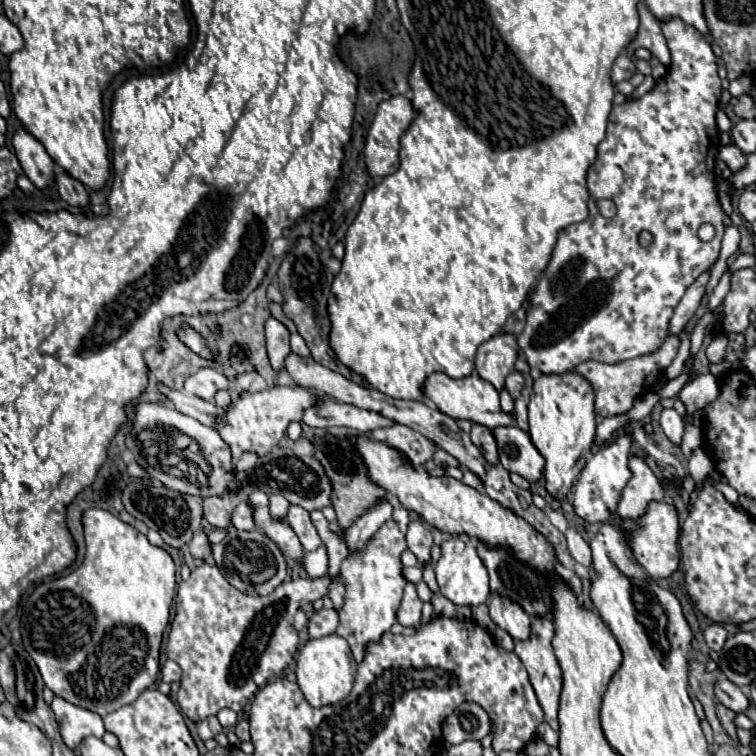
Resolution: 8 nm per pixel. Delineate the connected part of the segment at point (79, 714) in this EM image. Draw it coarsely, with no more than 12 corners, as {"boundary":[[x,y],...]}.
{"boundary":[[57,696],[51,702],[59,734],[69,750],[87,736],[103,738],[95,712]]}

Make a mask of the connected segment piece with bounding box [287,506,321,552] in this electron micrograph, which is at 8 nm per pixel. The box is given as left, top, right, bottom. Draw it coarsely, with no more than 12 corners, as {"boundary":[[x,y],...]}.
{"boundary":[[291,506],[287,522],[307,552],[321,546],[309,512]]}

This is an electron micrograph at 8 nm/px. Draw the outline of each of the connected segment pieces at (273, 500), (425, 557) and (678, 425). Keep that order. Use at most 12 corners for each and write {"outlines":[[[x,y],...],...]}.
{"outlines":[[[271,496],[269,508],[273,516],[285,518],[289,508],[283,496]],[[419,516],[409,524],[407,546],[419,562],[431,562],[433,536]],[[673,408],[661,412],[661,428],[681,446],[685,424]]]}

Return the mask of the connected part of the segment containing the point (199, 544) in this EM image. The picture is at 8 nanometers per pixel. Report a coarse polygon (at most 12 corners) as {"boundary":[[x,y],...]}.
{"boundary":[[205,532],[193,536],[189,548],[199,560],[211,556],[211,542]]}

